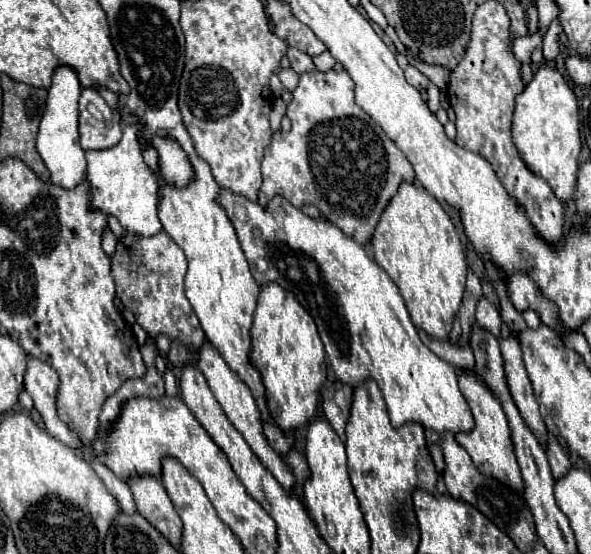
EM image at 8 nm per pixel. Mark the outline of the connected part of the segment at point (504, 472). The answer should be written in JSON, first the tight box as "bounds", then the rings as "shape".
{"bounds":[457,373,523,493],"shape":[[[471,373],[459,375],[459,387],[461,387],[461,393],[467,399],[471,411],[473,411],[475,429],[471,433],[457,433],[457,443],[467,449],[475,467],[483,475],[489,475],[491,479],[497,479],[499,483],[505,483],[505,487],[513,487],[513,491],[523,493],[521,469],[519,469],[517,457],[513,455],[513,439],[511,439],[511,431],[509,431],[509,421],[505,419],[505,411],[503,411],[501,403]]]}

